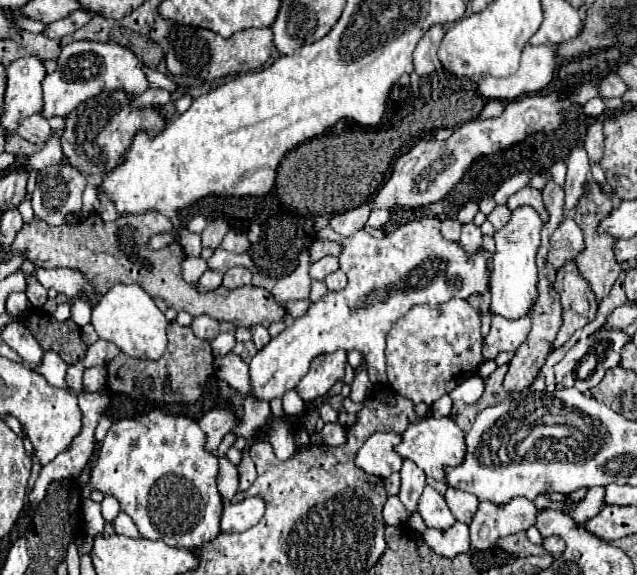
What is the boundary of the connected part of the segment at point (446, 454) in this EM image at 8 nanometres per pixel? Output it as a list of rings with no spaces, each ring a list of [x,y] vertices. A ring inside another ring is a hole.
[[[427,415],[421,423],[409,425],[409,429],[403,433],[403,441],[395,447],[395,451],[403,459],[415,461],[417,467],[421,467],[425,471],[425,475],[433,477],[435,481],[443,481],[445,479],[445,467],[455,467],[455,465],[463,463],[463,457],[467,451],[465,433],[449,417],[437,419],[433,415]]]

